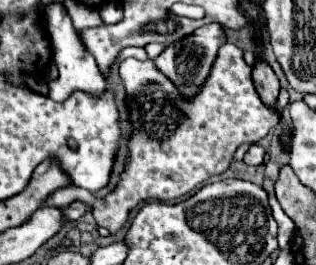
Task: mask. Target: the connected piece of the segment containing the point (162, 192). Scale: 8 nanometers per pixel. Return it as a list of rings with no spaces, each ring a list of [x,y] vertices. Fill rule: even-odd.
[[[236,44],[220,46],[208,82],[190,102],[180,100],[176,86],[156,70],[152,60],[140,62],[126,58],[120,62],[120,76],[128,92],[126,102],[134,132],[128,142],[130,158],[118,188],[100,200],[88,190],[69,184],[46,200],[48,206],[56,208],[67,207],[74,201],[92,202],[92,214],[98,226],[108,228],[112,234],[122,228],[138,202],[148,198],[170,202],[192,192],[204,180],[222,174],[230,166],[236,148],[244,142],[262,140],[282,120],[282,110],[289,103],[289,94],[283,88],[276,110],[260,100],[252,82],[252,68],[244,62],[242,48]]]

